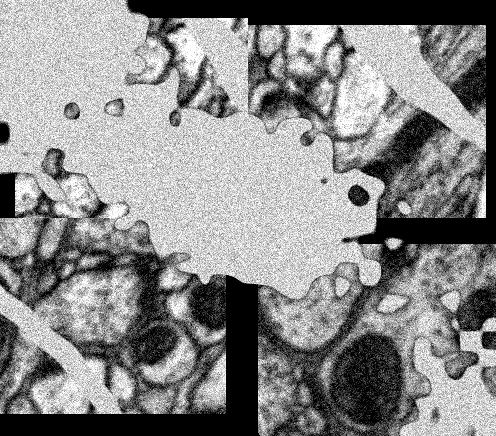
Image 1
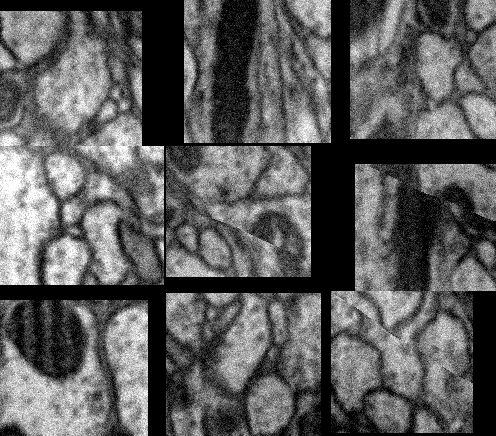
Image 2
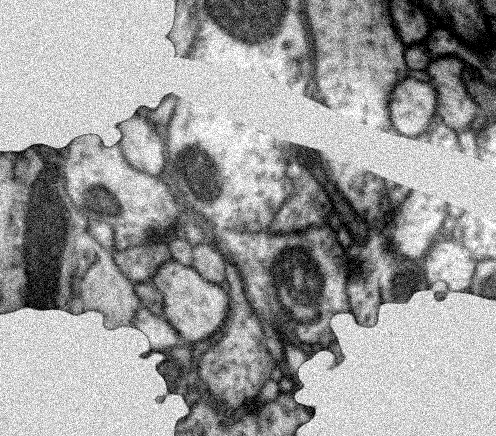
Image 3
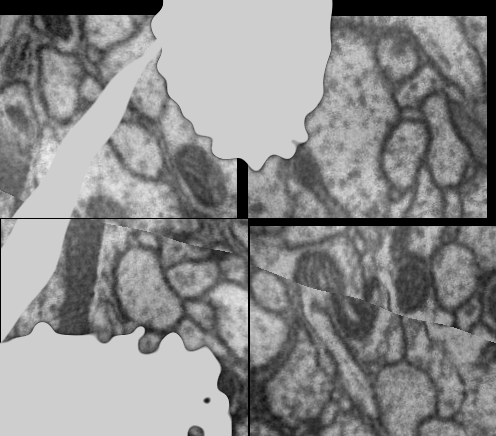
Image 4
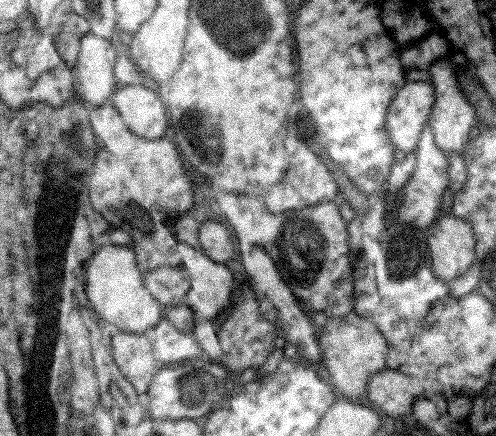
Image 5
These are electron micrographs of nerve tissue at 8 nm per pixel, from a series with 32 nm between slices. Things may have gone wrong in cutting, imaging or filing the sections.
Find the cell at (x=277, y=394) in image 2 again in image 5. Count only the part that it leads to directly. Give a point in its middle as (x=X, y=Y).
(x=452, y=243)

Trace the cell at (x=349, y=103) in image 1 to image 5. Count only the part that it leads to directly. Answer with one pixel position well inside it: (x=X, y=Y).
(x=115, y=285)

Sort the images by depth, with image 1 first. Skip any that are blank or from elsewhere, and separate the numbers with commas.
1, 2, 3, 4, 5

